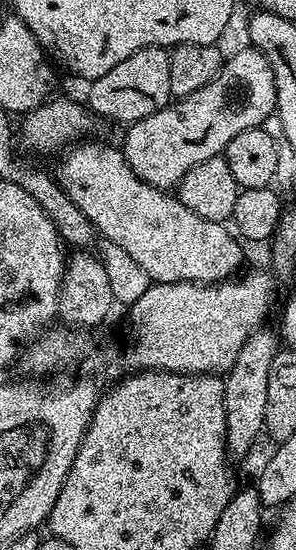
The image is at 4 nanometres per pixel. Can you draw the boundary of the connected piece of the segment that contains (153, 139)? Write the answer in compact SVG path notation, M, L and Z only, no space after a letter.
M246 45L243 51L227 58L222 64L220 73L204 85L204 89L196 89L196 93L185 95L182 99L174 99L164 109L152 113L152 117L144 117L140 121L129 124L125 128L126 140L120 143L122 156L128 161L132 173L140 177L152 187L163 189L177 188L179 181L196 165L208 161L212 157L222 155L232 141L232 137L244 133L253 127L262 127L266 118L275 114L276 81L272 77L272 65L264 57L264 53L253 45Z

